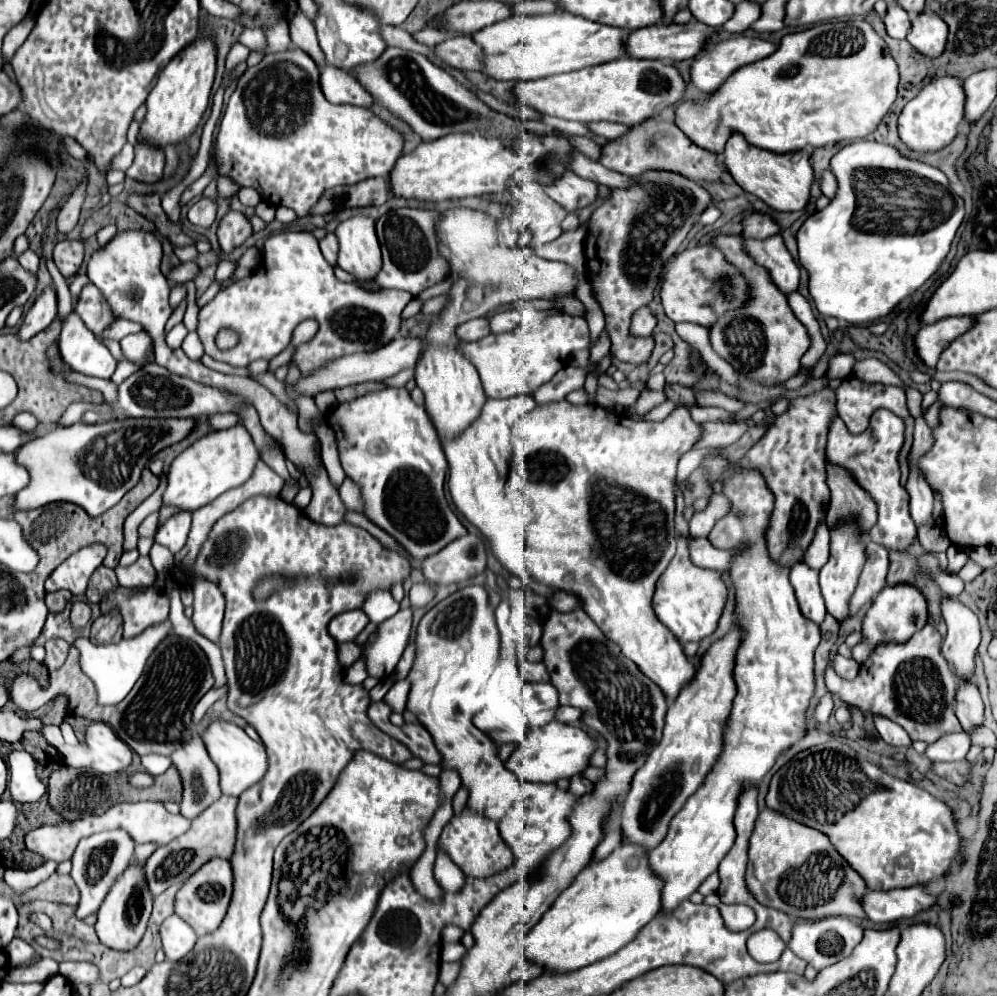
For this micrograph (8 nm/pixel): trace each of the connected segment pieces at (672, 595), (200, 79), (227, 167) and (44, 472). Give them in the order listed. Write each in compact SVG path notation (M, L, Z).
M677 535L677 553L671 565L659 577L653 595L653 609L659 621L665 623L681 643L701 641L703 637L711 635L717 629L719 617L727 603L727 585L721 579L721 573L693 565L687 551L687 539L689 537Z
M201 15L197 39L191 45L187 45L183 51L179 51L159 73L159 81L151 89L145 103L147 115L143 119L139 139L165 147L169 143L183 143L185 137L189 137L195 131L195 127L201 121L201 115L209 105L209 95L217 69L217 45L211 33L213 25L205 21L205 17Z
M301 49L267 53L259 65L247 67L229 97L217 135L217 157L221 159L219 173L235 179L241 187L257 189L263 201L275 207L291 207L299 217L305 217L311 205L315 205L315 199L329 187L353 185L369 177L387 175L401 155L401 149L403 135L373 111L329 103L319 87L319 69L315 61Z
M121 419L121 421L107 421L101 425L85 425L85 423L75 423L69 427L57 425L55 429L37 435L35 439L27 441L15 451L17 465L23 465L29 471L31 479L25 489L15 493L13 507L17 511L23 511L45 507L55 501L69 501L81 505L91 517L101 515L139 483L141 469L149 465L149 461L155 457L157 451L185 439L191 427L193 427L191 419Z

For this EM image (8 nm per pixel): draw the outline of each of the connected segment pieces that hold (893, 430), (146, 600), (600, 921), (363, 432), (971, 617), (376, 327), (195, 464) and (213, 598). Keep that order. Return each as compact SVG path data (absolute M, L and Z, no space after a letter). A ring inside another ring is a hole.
M887 409L873 413L873 423L867 433L851 435L839 417L833 417L827 433L827 461L851 473L861 489L865 489L877 505L877 523L869 531L869 539L887 549L907 549L917 535L917 527L909 515L909 493L899 483L897 455L903 445L905 423Z
M119 587L115 597L105 601L101 607L111 609L111 605L117 605L123 615L123 639L141 635L147 627L163 623L169 617L169 597L159 589L131 595L129 589Z
M625 843L613 849L605 859L589 863L573 883L555 899L553 907L541 917L541 921L525 937L527 959L543 965L547 971L575 971L593 961L609 957L623 945L633 941L661 909L661 889L665 881L649 867L649 853L635 843Z
M385 389L383 393L363 395L359 399L341 403L327 417L329 427L335 431L339 461L345 475L359 487L363 499L363 515L399 541L409 555L423 559L441 551L451 541L463 537L467 529L449 509L443 493L447 459L441 449L439 435L423 405L417 405L407 389Z
M943 599L943 619L949 627L943 639L943 657L953 665L961 681L975 679L975 657L981 641L979 621L971 609L957 599Z
M283 231L265 241L263 265L259 271L219 291L215 299L199 311L197 335L205 353L215 361L247 367L255 359L271 361L289 347L293 329L301 321L315 319L319 323L317 335L301 343L291 357L291 363L307 377L337 357L375 351L393 341L401 327L401 311L411 299L411 293L405 291L367 291L355 283L339 281L333 275L333 267L323 259L317 239L309 231ZM221 329L239 335L233 349L221 351L215 345L215 337Z
M233 425L223 431L213 431L191 447L187 447L169 467L167 489L163 493L163 503L181 507L185 511L195 511L211 503L221 493L243 485L259 461L259 451L243 425Z
M197 581L193 585L193 625L195 629L219 643L219 635L221 635L221 623L223 623L223 609L225 609L225 601L223 595L219 595L219 589L215 583L209 581Z

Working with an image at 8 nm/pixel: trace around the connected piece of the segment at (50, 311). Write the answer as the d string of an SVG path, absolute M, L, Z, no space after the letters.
M49 287L49 289L45 289L41 293L41 297L31 305L27 315L23 317L23 323L21 323L19 331L17 331L17 337L21 341L27 341L27 339L35 337L55 317L57 317L57 297L55 297L55 289Z

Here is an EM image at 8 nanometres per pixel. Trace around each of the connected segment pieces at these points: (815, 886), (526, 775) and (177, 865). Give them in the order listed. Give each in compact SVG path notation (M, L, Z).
M763 809L755 821L745 879L747 889L761 905L781 909L791 919L825 919L829 915L865 919L859 905L859 897L867 891L863 879L831 849L823 833L771 809Z
M551 721L545 727L535 727L519 741L515 753L505 761L505 767L525 783L555 783L559 779L569 779L583 771L595 751L595 741L577 727L569 727L559 721Z
M223 795L209 809L205 809L197 819L193 819L191 827L181 837L177 837L165 847L155 849L155 853L143 865L145 881L153 897L157 897L159 893L163 893L163 889L175 883L183 883L211 857L223 857L223 859L231 857L233 843L235 843L235 807L237 807L237 797Z

